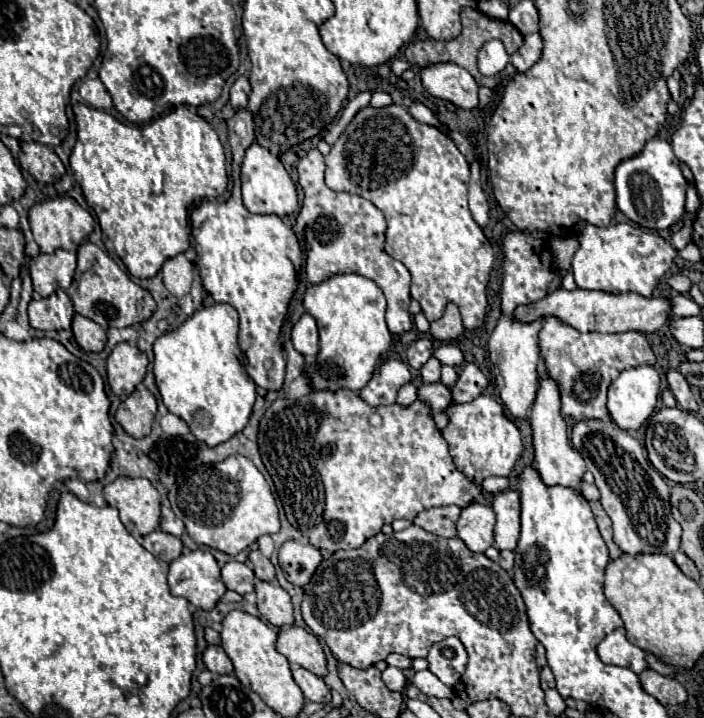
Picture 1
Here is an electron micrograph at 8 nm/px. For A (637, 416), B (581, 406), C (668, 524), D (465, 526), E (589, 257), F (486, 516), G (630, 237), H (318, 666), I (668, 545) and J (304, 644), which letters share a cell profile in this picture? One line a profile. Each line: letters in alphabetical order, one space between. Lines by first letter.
A
B
C I
D F
E G
H J

